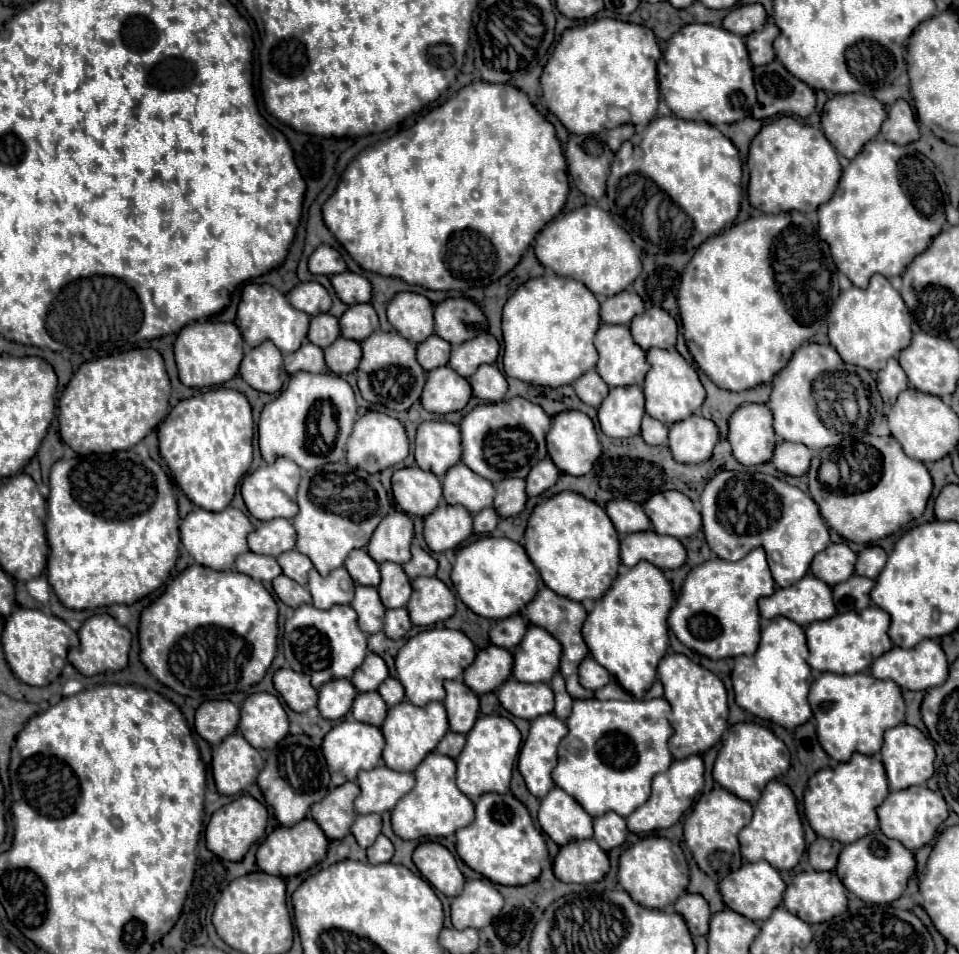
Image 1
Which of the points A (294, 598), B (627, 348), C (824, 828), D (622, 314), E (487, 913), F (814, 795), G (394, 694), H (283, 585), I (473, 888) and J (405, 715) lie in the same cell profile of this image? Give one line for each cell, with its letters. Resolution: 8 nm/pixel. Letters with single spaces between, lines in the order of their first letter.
A H
B
C F
D
E I
G
J

